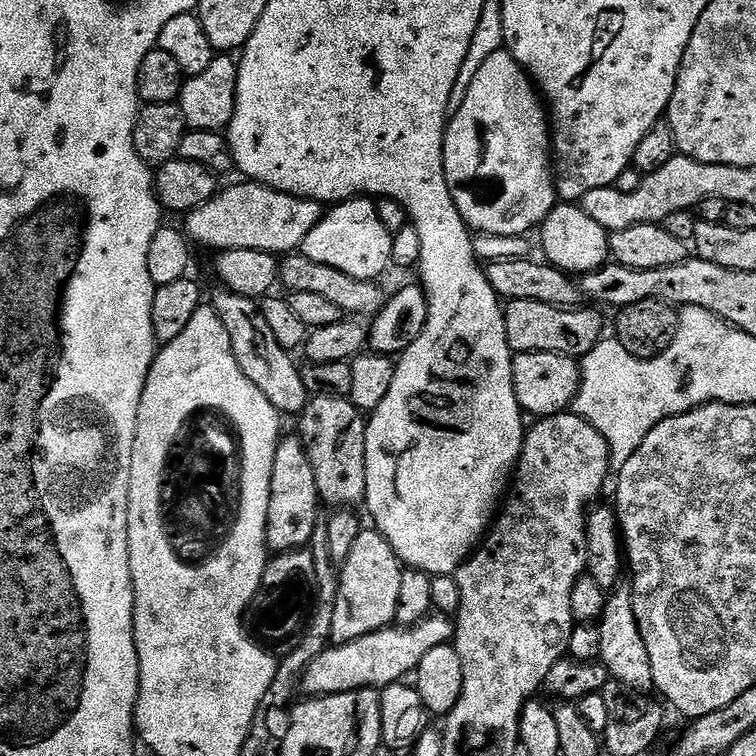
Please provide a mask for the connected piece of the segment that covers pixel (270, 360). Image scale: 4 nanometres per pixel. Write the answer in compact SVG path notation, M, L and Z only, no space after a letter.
M220 290L214 301L214 307L218 318L222 318L222 326L226 326L230 334L230 346L234 350L234 358L242 374L246 374L249 382L258 386L258 390L262 390L270 406L277 408L280 413L303 413L305 406L308 405L310 394L302 382L301 365L292 361L293 353L278 346L278 338L274 338L261 305L253 297Z

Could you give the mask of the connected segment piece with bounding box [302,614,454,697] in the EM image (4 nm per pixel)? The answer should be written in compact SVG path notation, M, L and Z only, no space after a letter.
M430 614L413 628L379 628L354 642L330 646L325 652L318 654L318 658L314 658L314 662L310 662L306 670L302 688L309 697L313 697L353 692L359 688L379 690L398 684L417 671L422 658L425 658L430 650L443 644L451 645L453 640L453 617L443 614Z

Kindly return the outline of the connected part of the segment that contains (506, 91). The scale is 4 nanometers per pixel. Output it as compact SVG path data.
M501 50L490 54L490 58L486 58L486 62L482 62L478 74L474 74L474 82L470 82L470 90L466 90L466 98L462 98L462 106L458 106L451 113L444 129L444 173L446 174L446 182L450 186L450 194L454 198L454 206L458 206L465 224L473 233L485 236L524 236L531 228L532 231L539 229L544 219L551 214L558 203L553 160L550 116L542 103L541 93L528 73L525 72L524 67L512 57L511 52Z

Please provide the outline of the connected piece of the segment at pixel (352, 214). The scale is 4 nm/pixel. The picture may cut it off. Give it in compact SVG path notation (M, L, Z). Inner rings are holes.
M353 198L325 211L318 226L306 234L302 255L322 262L322 266L334 266L334 270L342 270L350 278L379 281L392 264L392 238L386 226L382 226L382 218L378 218L375 203L368 198Z

